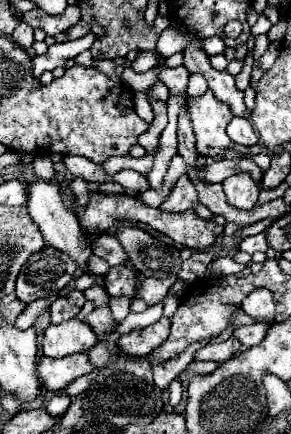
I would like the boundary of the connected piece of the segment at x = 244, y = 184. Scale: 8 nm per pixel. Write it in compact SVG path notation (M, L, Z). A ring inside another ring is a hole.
M238 173L228 177L224 183L224 193L228 197L228 205L236 209L252 209L258 201L258 185L248 173Z

